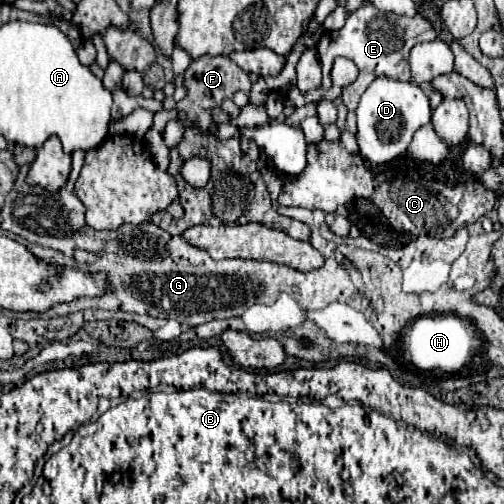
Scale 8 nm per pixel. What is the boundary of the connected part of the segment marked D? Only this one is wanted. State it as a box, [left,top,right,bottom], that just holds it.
[357,77,431,163]

